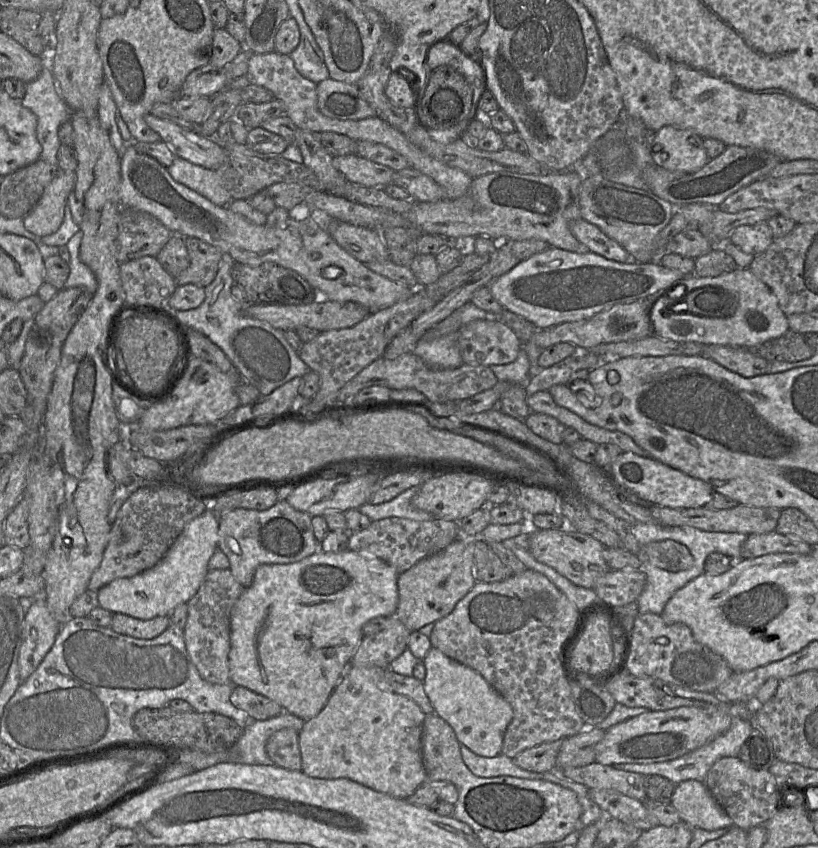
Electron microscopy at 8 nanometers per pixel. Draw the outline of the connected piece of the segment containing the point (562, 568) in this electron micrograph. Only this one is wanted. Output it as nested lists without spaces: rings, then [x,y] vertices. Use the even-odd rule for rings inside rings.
[[[573,528],[536,530],[529,539],[529,550],[537,561],[587,589],[593,589],[597,581],[610,571],[603,556],[604,549],[600,541]]]

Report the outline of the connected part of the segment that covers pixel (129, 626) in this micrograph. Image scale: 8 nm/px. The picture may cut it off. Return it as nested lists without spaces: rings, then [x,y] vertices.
[[[113,614],[110,628],[116,633],[137,639],[153,639],[170,626],[170,616],[140,620],[123,614]]]

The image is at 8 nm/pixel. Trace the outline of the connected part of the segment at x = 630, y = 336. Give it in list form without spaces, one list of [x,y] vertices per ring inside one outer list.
[[[638,300],[629,304],[618,304],[594,316],[575,322],[565,322],[539,329],[522,347],[530,361],[529,379],[540,369],[538,359],[543,350],[551,345],[568,342],[577,348],[590,349],[599,344],[638,340],[652,332],[650,309],[654,300]]]

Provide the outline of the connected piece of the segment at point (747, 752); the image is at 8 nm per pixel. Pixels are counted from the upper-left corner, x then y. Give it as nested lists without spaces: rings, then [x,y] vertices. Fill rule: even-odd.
[[[754,727],[741,745],[738,758],[754,770],[769,770],[776,756],[761,729]]]

